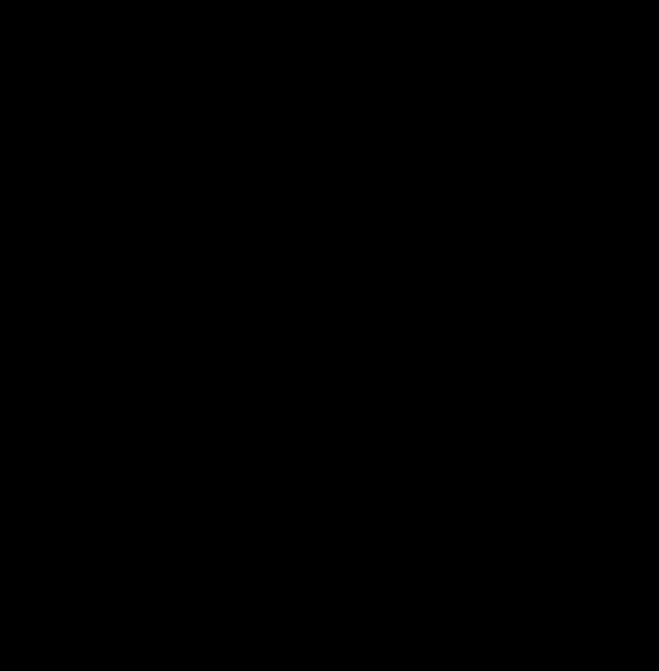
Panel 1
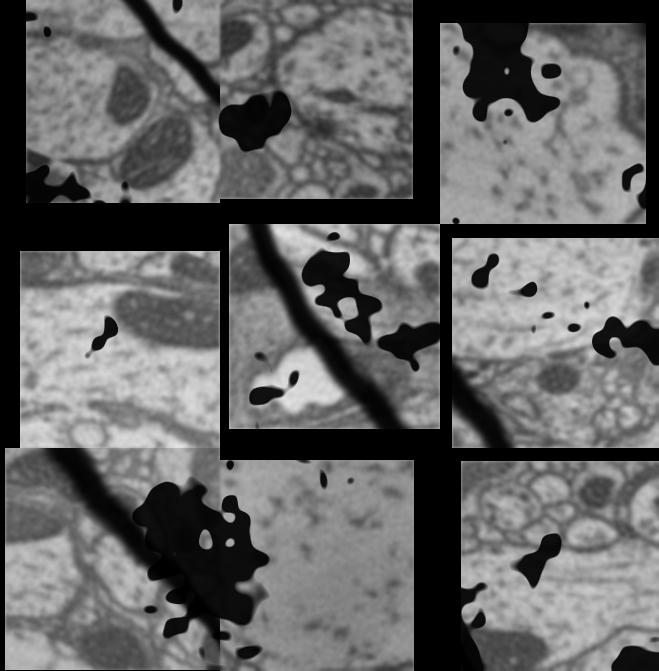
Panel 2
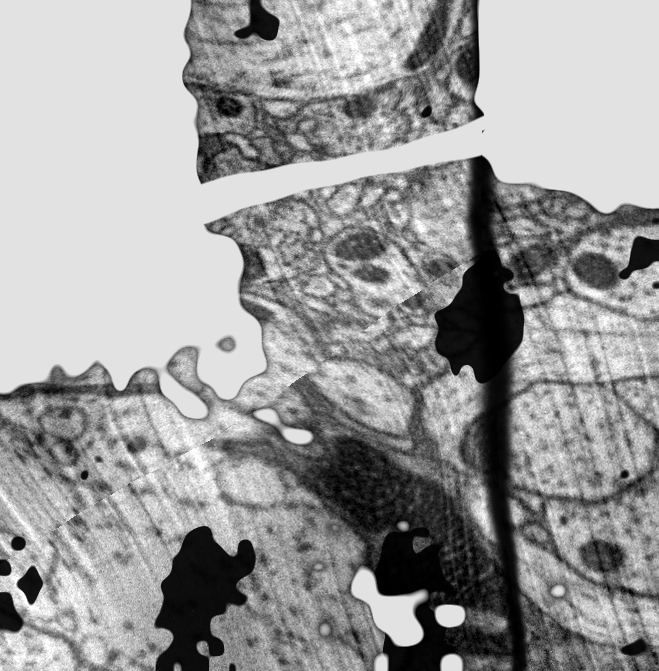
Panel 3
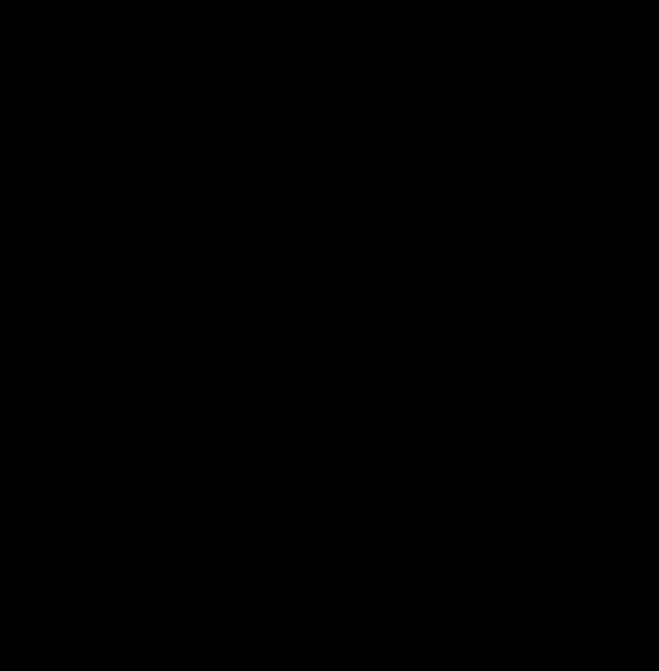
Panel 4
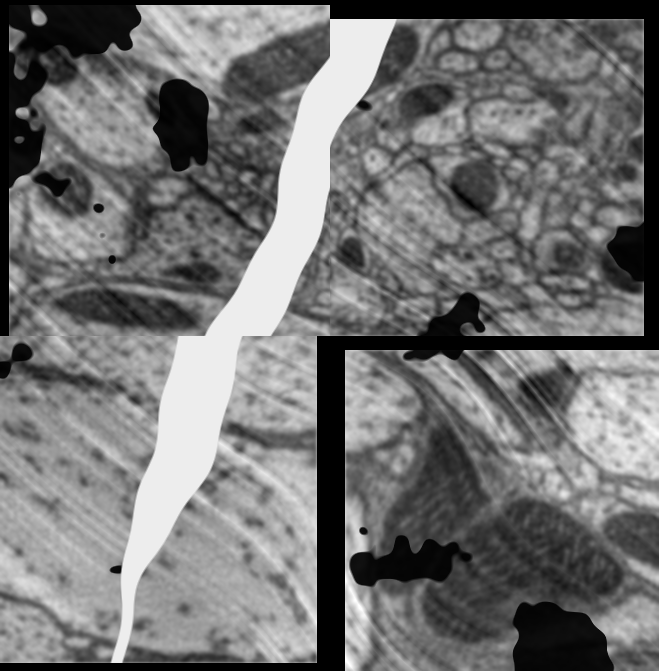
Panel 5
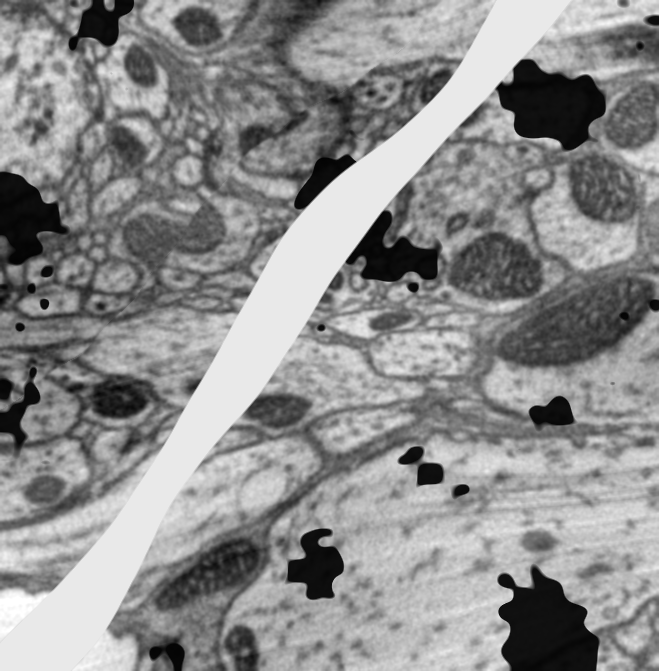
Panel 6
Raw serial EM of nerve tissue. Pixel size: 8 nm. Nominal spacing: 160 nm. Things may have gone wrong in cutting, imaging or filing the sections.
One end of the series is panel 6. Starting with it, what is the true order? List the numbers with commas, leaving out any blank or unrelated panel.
6, 2, 3, 5

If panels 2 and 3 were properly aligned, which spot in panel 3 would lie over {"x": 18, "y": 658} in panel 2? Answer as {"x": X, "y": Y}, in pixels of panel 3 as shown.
{"x": 191, "y": 470}

